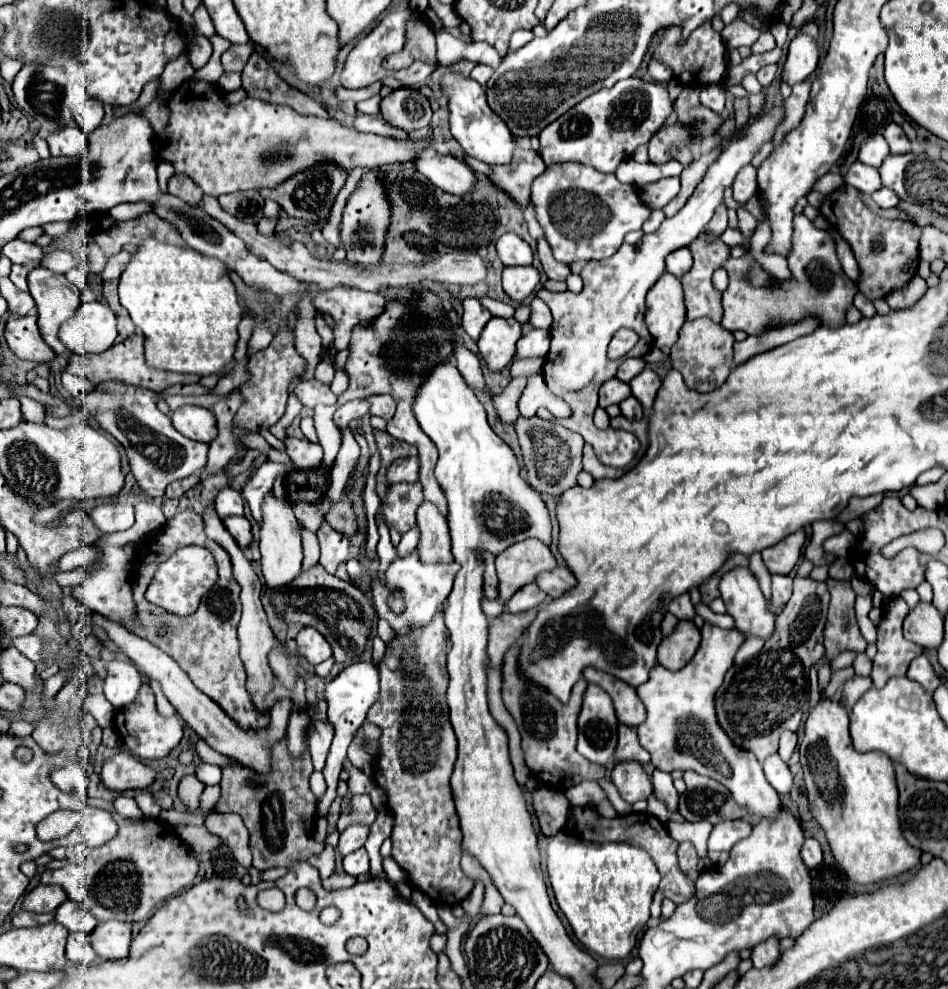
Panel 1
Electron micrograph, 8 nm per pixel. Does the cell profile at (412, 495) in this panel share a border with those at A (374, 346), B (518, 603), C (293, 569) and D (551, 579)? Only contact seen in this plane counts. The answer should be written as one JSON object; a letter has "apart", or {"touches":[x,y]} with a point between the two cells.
{"A":{"touches":[422,489]},"B":"apart","C":"apart","D":"apart"}

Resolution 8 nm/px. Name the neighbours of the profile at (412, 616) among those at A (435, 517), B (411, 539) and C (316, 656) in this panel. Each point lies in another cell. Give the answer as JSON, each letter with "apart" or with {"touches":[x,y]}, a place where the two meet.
{"A":{"touches":[431,563]},"B":{"touches":[406,553]},"C":"apart"}

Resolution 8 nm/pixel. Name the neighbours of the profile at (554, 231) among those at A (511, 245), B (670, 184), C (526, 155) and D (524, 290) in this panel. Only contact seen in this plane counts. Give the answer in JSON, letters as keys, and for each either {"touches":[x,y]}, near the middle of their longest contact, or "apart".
{"A":"apart","B":{"touches":[642,200]},"C":{"touches":[534,180]},"D":"apart"}

